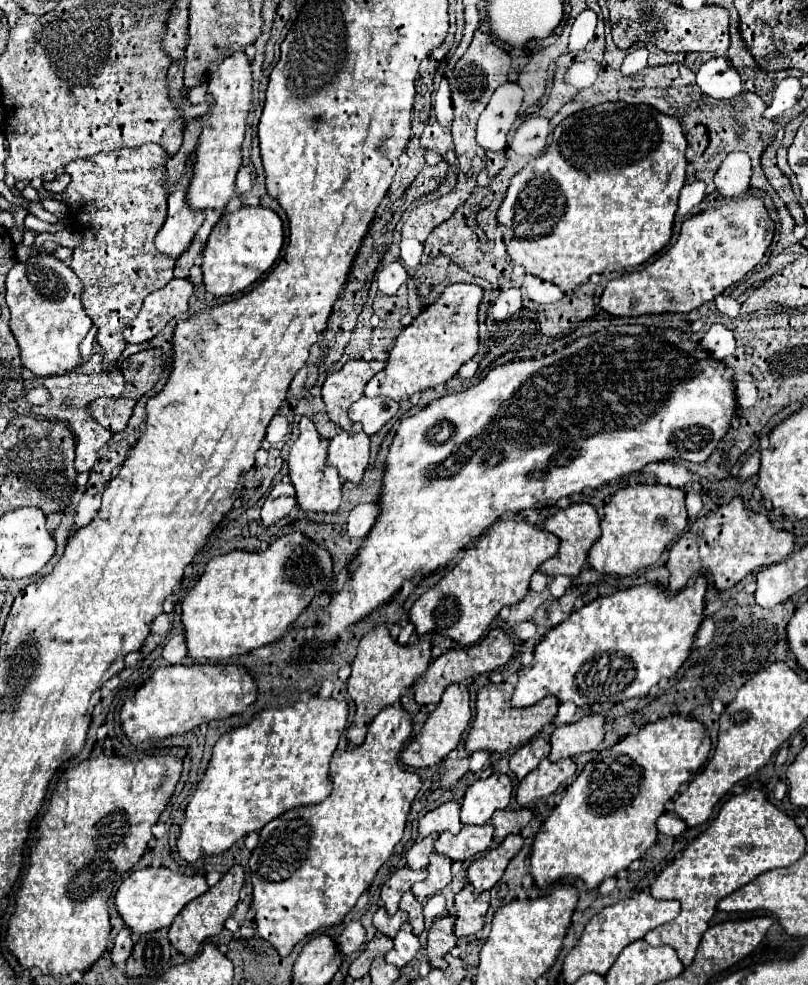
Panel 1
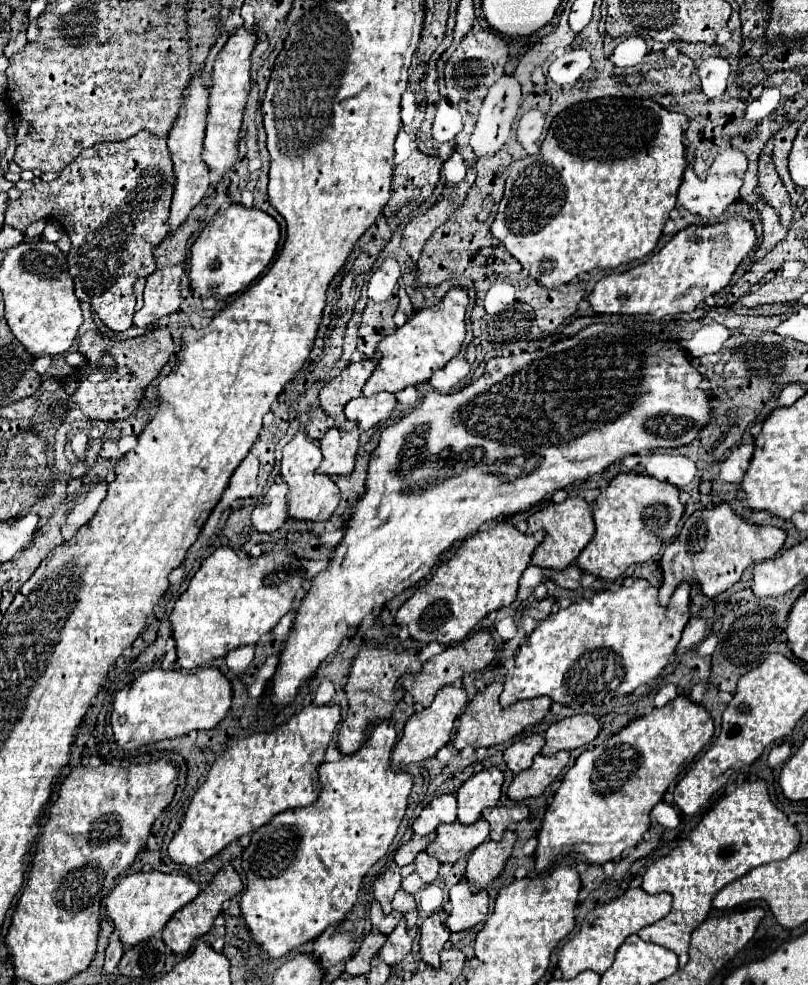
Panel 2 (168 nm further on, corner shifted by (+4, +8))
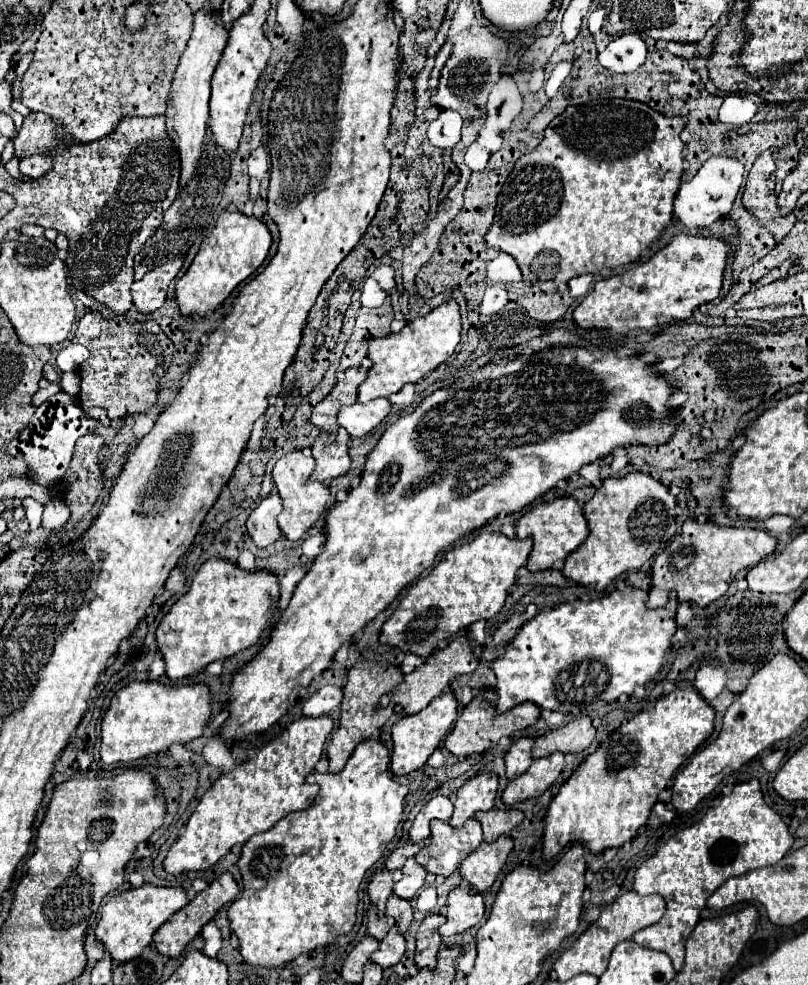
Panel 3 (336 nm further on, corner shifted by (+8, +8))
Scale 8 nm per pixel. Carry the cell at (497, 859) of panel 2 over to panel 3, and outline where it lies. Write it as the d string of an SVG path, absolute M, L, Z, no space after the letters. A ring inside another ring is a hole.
M499 837L499 841L495 841L495 843L481 843L461 863L459 873L479 893L487 891L493 885L493 881L497 879L497 873L505 865L511 851L513 851L513 839L511 837Z

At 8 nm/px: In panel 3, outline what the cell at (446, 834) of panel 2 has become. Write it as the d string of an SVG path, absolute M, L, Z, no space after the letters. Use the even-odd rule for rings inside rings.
M469 819L461 829L443 821L431 821L431 843L415 855L415 861L433 875L449 877L481 843L483 833L475 819Z

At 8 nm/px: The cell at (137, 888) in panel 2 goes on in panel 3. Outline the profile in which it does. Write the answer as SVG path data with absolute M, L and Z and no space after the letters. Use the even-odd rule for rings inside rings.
M141 885L139 889L129 889L125 893L119 893L107 899L101 911L101 921L95 927L95 937L99 943L105 945L105 949L109 951L115 963L133 961L151 943L153 933L187 903L189 899L181 887Z

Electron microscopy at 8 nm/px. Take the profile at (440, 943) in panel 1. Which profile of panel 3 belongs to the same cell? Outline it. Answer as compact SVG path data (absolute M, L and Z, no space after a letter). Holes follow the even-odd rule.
M437 931L431 933L419 933L417 935L417 953L415 953L415 965L435 969L435 955L441 945L441 935Z

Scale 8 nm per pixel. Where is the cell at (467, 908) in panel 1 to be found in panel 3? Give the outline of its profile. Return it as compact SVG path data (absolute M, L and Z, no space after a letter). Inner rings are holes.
M455 887L447 901L447 921L439 927L439 935L457 935L471 929L485 917L483 897L471 887Z

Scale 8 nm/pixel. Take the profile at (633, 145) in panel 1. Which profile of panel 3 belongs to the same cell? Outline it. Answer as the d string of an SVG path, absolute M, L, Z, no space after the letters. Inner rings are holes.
M595 99L585 105L567 107L561 115L557 115L549 123L549 127L545 129L543 141L531 153L523 155L515 163L515 169L511 171L511 175L507 177L507 181L499 193L495 219L493 219L493 225L485 237L487 245L497 251L509 253L517 261L519 269L523 271L523 279L531 281L533 285L539 285L543 291L555 291L559 287L559 283L567 283L569 279L585 275L585 273L595 274L604 268L613 270L621 265L635 263L639 259L641 251L645 251L659 237L659 233L667 227L667 223L673 219L673 199L681 185L681 175L683 175L681 157L683 157L685 143L679 139L679 135L681 135L685 123L687 123L687 117L665 117L665 115L657 113L655 109L651 109L649 105L645 105L641 101L629 101L629 99Z

